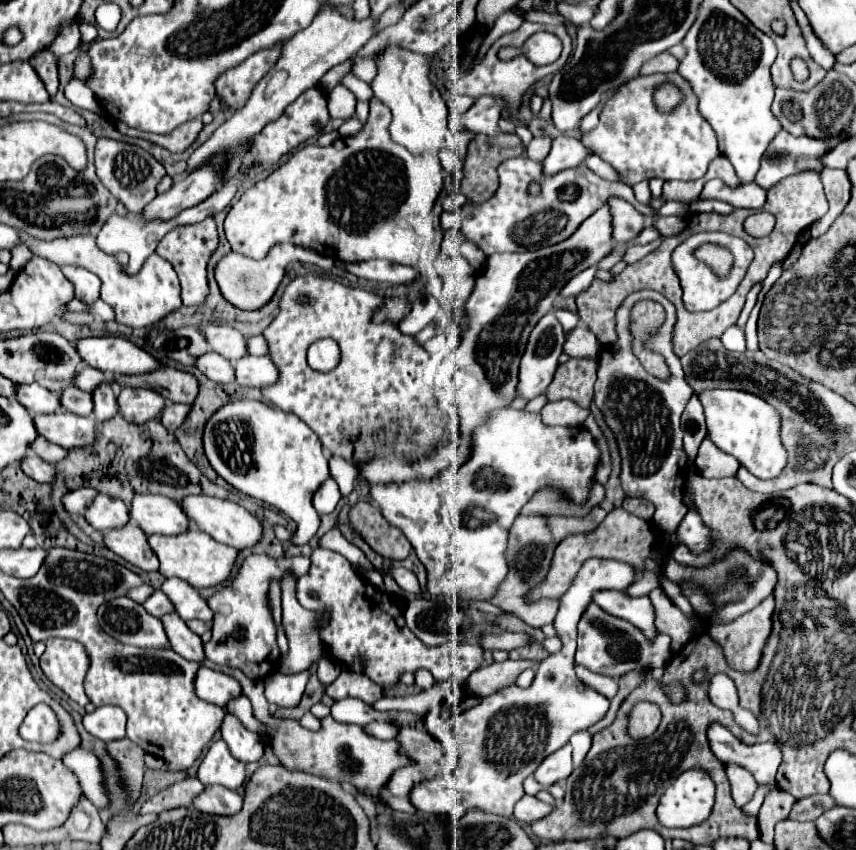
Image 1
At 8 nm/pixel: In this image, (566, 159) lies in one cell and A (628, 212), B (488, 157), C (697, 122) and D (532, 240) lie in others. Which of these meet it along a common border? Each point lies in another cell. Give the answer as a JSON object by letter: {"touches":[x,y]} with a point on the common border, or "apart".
{"A":"apart","B":"apart","C":{"touches":[586,146]},"D":{"touches":[558,171]}}

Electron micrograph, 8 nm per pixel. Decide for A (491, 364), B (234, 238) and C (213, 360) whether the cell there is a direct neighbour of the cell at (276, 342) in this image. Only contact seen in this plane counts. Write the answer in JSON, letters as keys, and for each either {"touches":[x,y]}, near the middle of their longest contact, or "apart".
{"A":{"touches":[413,463]},"B":"apart","C":"apart"}

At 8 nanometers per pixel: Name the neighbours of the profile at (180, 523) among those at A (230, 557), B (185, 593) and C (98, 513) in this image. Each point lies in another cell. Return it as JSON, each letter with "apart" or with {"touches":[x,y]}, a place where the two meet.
{"A":{"touches":[171,535]},"B":"apart","C":{"touches":[129,514]}}

